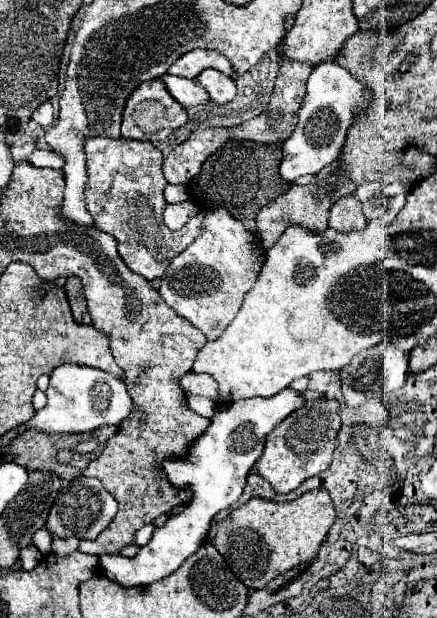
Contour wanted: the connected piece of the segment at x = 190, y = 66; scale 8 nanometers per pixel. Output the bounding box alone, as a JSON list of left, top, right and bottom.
[167,49,235,79]

